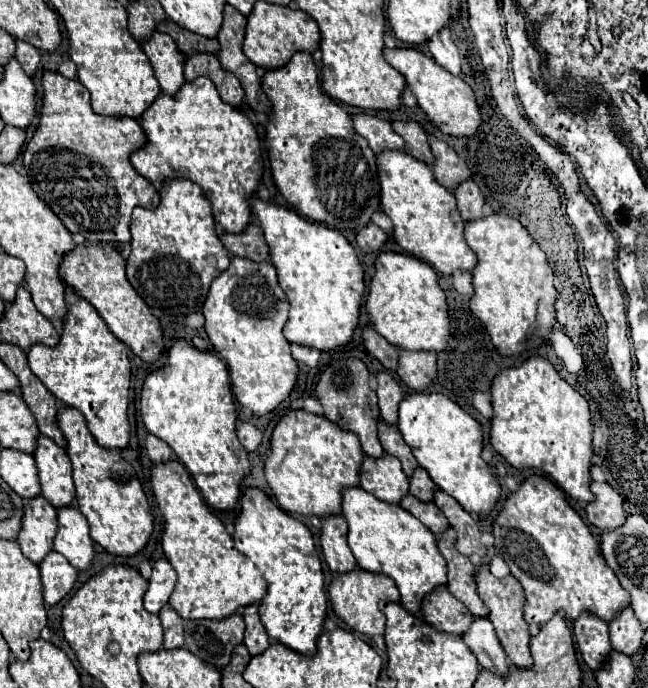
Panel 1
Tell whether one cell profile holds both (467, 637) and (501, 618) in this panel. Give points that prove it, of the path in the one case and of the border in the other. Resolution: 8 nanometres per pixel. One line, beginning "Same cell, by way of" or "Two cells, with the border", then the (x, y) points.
Two cells, with the border (488, 616), (501, 645), (504, 647), (511, 666)

